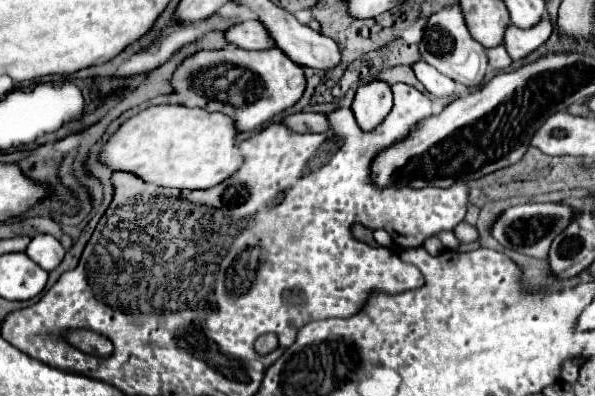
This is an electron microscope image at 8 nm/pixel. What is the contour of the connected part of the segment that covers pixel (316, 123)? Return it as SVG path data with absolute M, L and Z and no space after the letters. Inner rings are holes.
M290 114L282 120L286 128L292 128L292 132L324 132L328 128L326 116L324 114Z

